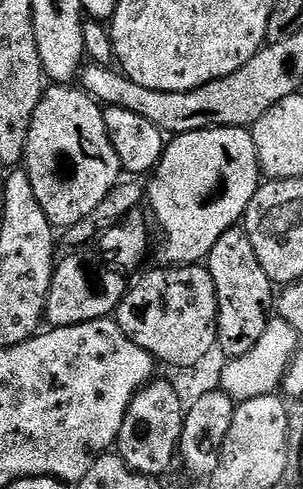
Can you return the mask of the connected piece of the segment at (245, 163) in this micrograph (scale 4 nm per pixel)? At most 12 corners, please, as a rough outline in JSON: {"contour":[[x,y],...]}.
{"contour":[[247,128],[172,136],[146,184],[159,263],[199,264],[262,183]]}

